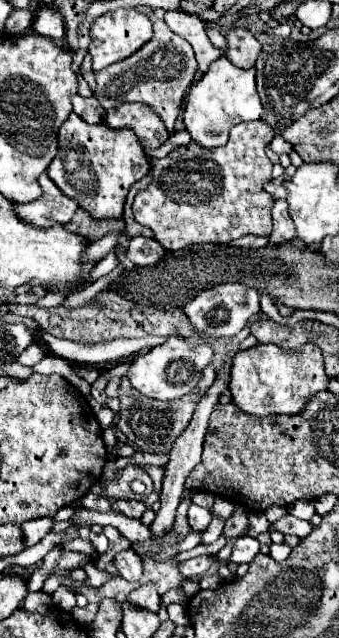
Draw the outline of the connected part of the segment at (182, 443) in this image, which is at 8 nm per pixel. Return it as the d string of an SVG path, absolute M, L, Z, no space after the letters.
M224 363L222 369L220 369L220 373L218 373L218 377L216 377L216 381L214 381L214 385L212 385L212 387L208 389L208 393L198 401L198 407L196 407L196 411L194 411L192 421L190 421L188 427L182 431L182 435L176 439L176 443L172 445L170 461L168 461L168 469L166 469L166 473L164 473L164 481L162 481L162 497L160 497L162 507L160 507L160 511L156 513L154 523L150 525L152 533L156 535L156 539L162 539L162 535L166 535L166 531L168 531L170 525L174 523L174 513L176 513L176 509L178 509L180 495L182 495L182 491L184 491L184 481L186 481L186 477L190 475L190 471L200 463L202 445L204 445L204 435L206 435L206 431L208 431L210 415L212 415L214 407L218 405L220 395L228 389L228 385L230 385L230 365Z

